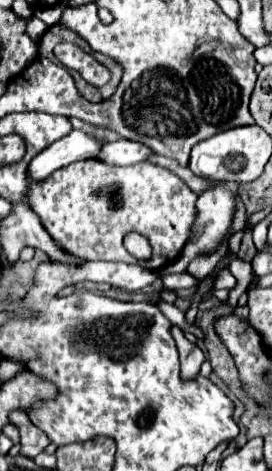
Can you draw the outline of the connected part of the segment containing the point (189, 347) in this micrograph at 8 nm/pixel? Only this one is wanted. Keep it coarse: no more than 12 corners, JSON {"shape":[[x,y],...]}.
{"shape":[[178,325],[170,333],[180,353],[184,381],[200,375],[204,351],[184,337]]}

